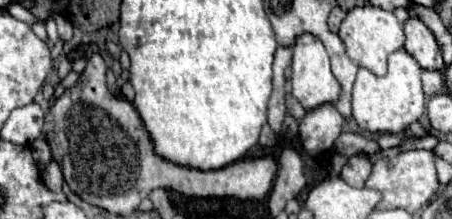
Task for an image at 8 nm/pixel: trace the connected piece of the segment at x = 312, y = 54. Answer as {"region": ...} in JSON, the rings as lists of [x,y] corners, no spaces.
{"region":[[[311,34],[301,36],[293,46],[293,64],[291,64],[291,68],[293,68],[293,76],[291,76],[293,96],[301,102],[301,106],[307,112],[313,110],[313,108],[319,108],[321,104],[335,104],[339,100],[341,84],[331,72],[329,54],[327,54],[325,46],[321,44],[321,40],[317,40]]]}

